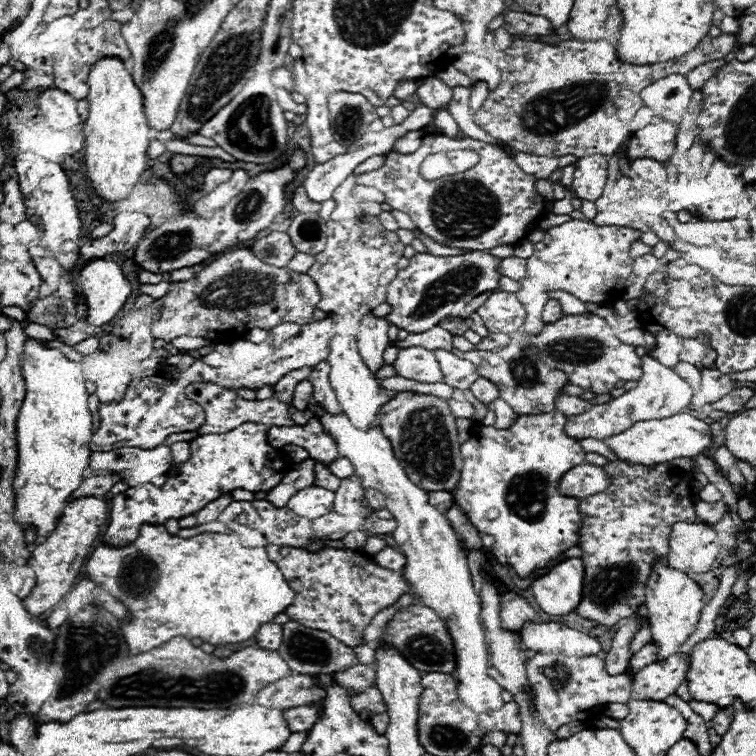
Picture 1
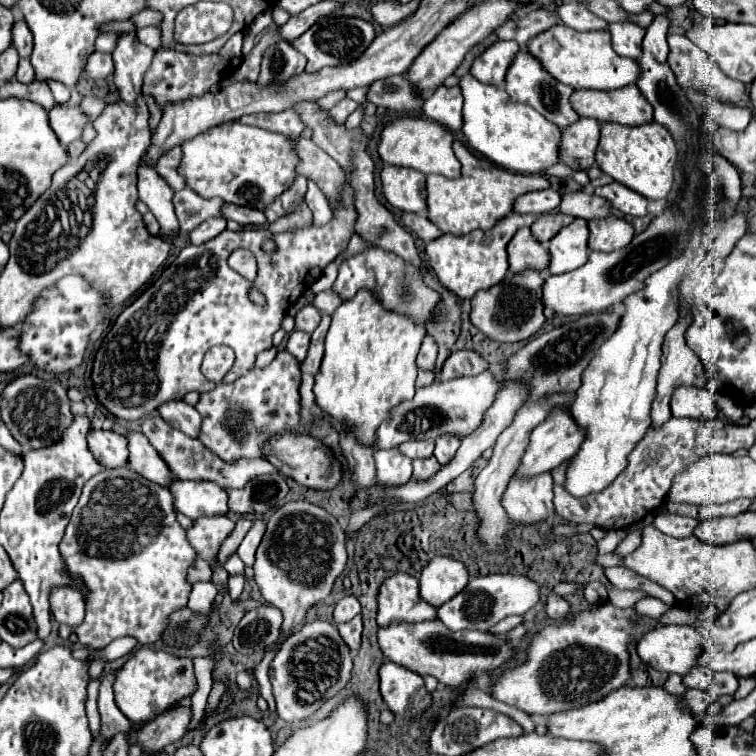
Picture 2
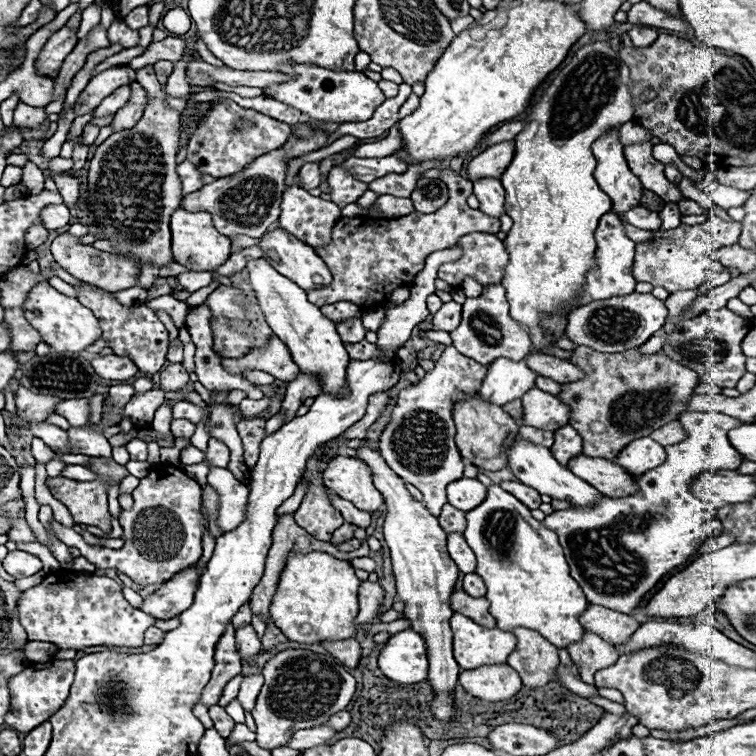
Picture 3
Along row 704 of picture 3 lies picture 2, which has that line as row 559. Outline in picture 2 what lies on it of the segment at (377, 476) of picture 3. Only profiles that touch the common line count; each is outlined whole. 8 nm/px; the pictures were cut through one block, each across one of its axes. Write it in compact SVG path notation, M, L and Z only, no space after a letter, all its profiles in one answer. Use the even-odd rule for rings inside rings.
M436 556L422 570L420 594L424 602L428 602L434 608L440 608L444 602L462 592L466 584L468 584L468 572L460 560L448 556Z

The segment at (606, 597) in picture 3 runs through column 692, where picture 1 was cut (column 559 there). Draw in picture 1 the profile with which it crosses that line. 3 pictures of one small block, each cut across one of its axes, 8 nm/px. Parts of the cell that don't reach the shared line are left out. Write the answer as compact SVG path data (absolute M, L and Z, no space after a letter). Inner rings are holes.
M558 410L546 414L518 416L516 422L506 430L477 423L473 426L475 429L472 429L470 438L460 448L464 466L454 494L456 504L464 508L468 520L478 532L496 538L492 554L500 564L510 564L520 576L528 576L536 568L544 568L550 560L560 556L570 546L578 546L578 530L582 524L578 500L560 496L556 492L556 486L564 472L584 462L586 452L576 438L570 438L564 432L564 424L566 416Z

